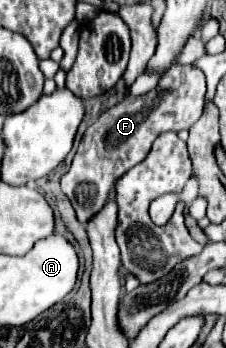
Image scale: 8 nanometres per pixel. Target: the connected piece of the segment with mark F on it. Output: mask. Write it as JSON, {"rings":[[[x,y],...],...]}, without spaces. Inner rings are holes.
{"rings":[[[175,64],[167,70],[163,80],[159,80],[157,88],[141,98],[143,106],[135,104],[135,98],[125,98],[117,106],[105,110],[83,134],[73,164],[61,178],[61,190],[71,200],[81,224],[87,224],[87,220],[103,208],[113,182],[123,176],[123,172],[147,158],[151,144],[159,134],[169,130],[189,130],[199,120],[205,104],[205,74],[199,68]]]}

